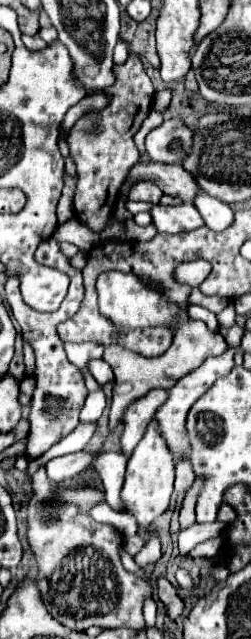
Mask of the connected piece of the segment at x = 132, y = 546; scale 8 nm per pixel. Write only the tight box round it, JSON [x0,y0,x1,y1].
[123,535,145,557]

